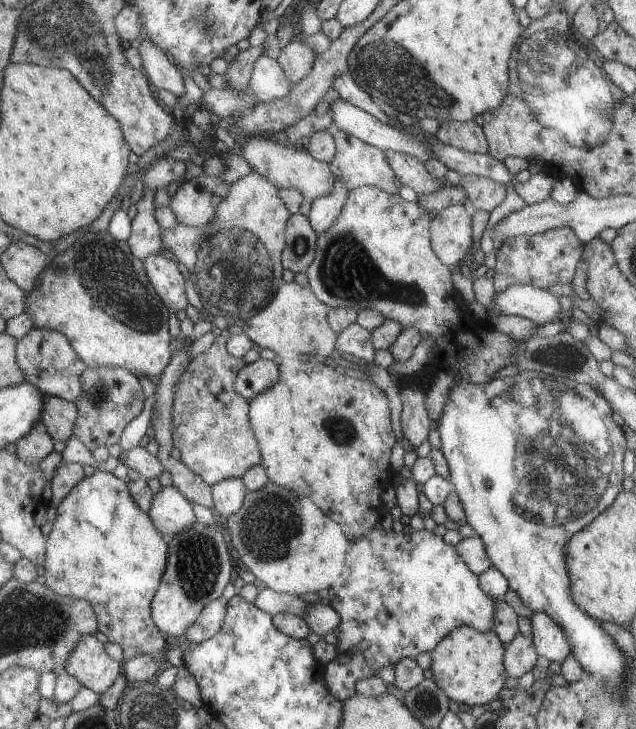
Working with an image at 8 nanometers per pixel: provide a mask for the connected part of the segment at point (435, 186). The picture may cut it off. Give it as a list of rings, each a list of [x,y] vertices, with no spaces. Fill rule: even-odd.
[[[386,150],[384,154],[386,154],[386,158],[388,158],[388,162],[400,179],[401,184],[410,186],[418,195],[432,194],[432,192],[440,190],[442,186],[449,184],[446,179],[432,178],[427,166],[424,166],[424,163],[414,156],[390,150]]]

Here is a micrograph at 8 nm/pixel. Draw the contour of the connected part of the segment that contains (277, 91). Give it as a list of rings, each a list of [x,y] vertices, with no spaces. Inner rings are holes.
[[[262,55],[254,64],[248,90],[258,96],[258,103],[266,104],[276,98],[286,98],[292,92],[292,82],[277,59]]]

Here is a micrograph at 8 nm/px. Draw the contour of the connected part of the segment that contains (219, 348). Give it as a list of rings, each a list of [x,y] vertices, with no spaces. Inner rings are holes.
[[[220,335],[208,350],[191,358],[176,384],[173,444],[181,453],[180,462],[184,467],[198,474],[210,487],[228,478],[242,479],[248,470],[263,462],[262,450],[251,424],[251,402],[235,387],[237,377],[246,366],[243,357],[230,354],[226,338]]]

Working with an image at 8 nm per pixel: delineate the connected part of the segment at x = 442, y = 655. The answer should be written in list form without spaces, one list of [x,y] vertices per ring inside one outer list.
[[[460,626],[447,635],[430,652],[432,657],[433,680],[445,694],[457,703],[488,706],[502,692],[506,682],[506,668],[502,666],[505,646],[492,630],[483,632],[470,626]]]

